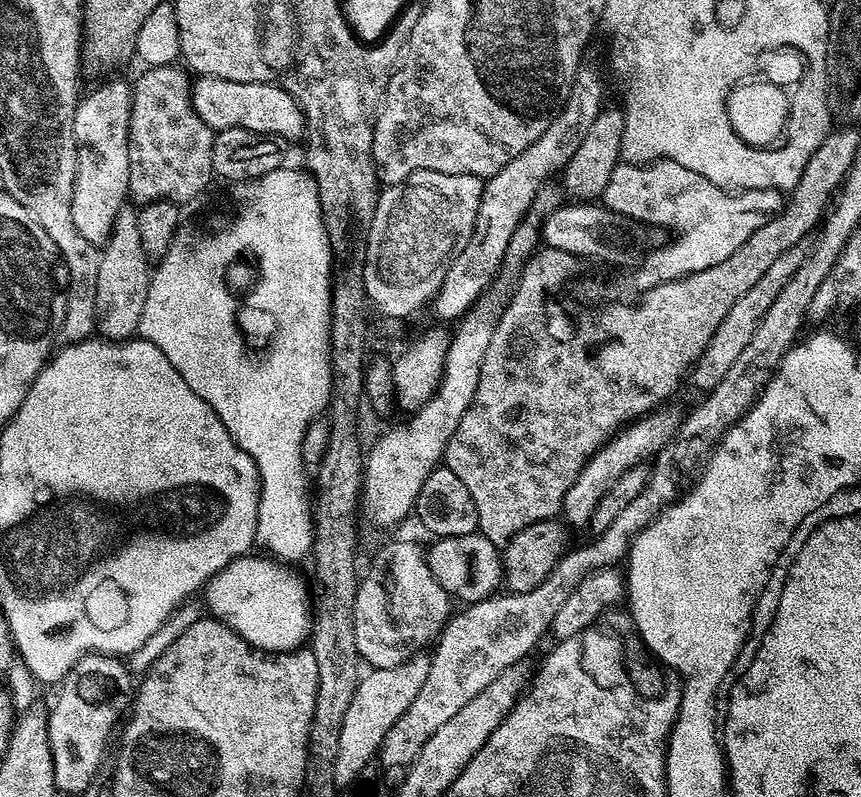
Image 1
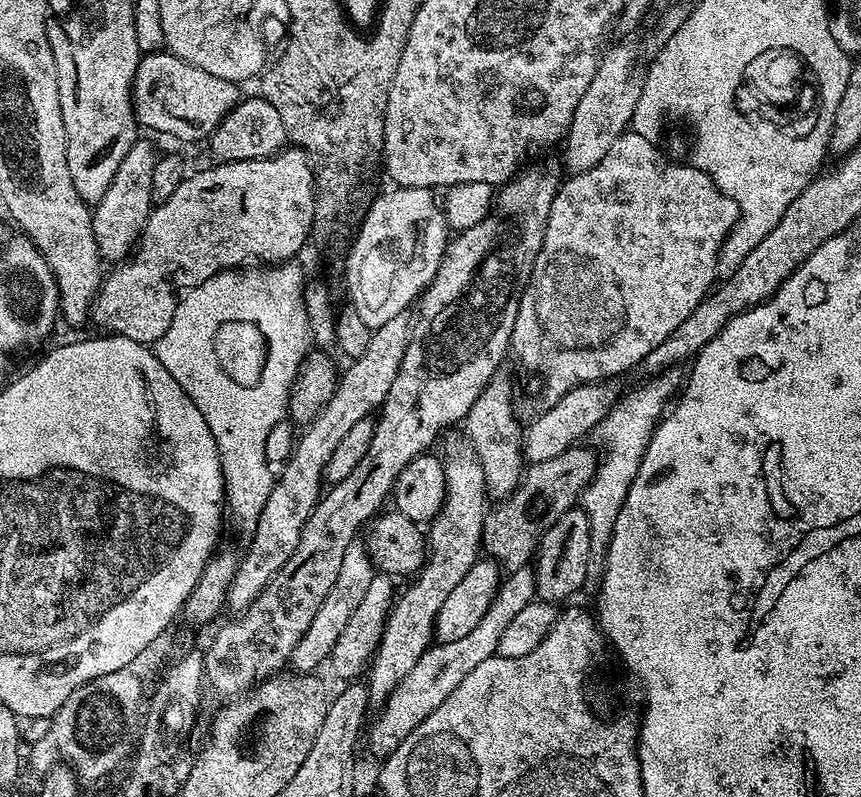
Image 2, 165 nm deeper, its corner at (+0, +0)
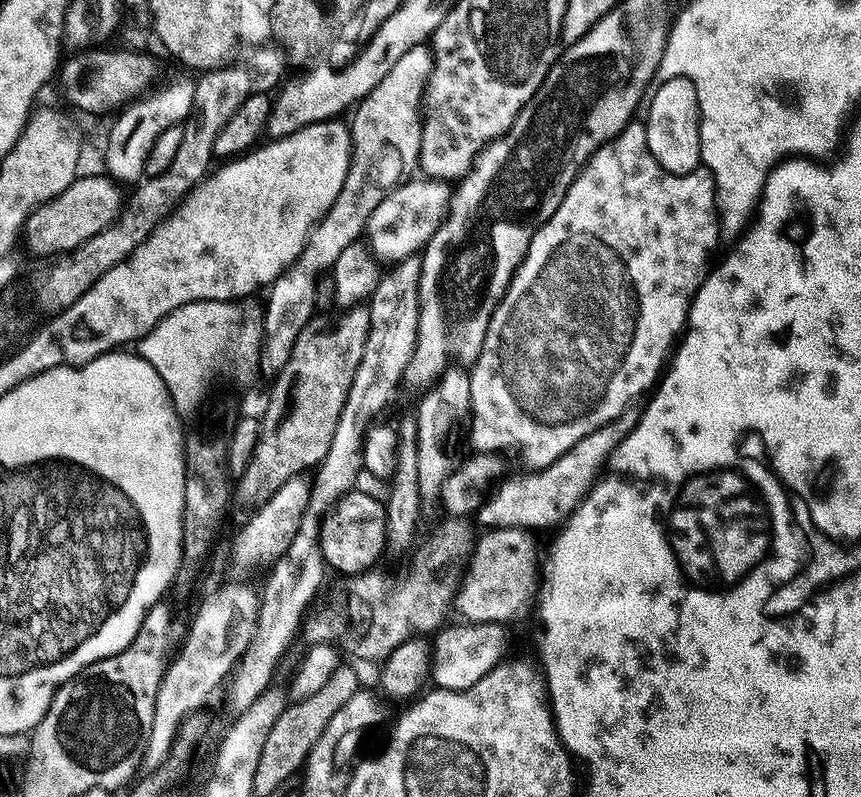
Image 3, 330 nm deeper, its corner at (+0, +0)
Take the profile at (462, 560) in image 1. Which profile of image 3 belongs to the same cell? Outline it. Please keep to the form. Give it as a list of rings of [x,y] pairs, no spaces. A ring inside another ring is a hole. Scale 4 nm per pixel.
[[[355,488],[342,497],[322,523],[320,530],[320,544],[324,561],[329,569],[336,569],[344,576],[360,575],[371,571],[381,554],[385,553],[387,540],[385,538],[385,508],[383,501]]]

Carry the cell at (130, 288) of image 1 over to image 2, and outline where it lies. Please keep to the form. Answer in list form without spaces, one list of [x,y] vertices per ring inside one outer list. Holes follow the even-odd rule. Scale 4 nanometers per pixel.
[[[138,138],[134,146],[130,146],[126,158],[122,158],[114,179],[110,181],[110,190],[106,190],[91,209],[94,242],[98,244],[101,261],[124,262],[132,255],[154,207],[150,185],[157,159],[155,146],[144,138]]]

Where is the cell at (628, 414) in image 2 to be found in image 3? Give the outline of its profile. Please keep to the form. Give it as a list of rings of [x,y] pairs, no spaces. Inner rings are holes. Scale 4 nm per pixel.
[[[633,403],[628,404],[618,418],[608,420],[606,426],[591,431],[550,466],[502,480],[495,487],[494,496],[485,499],[483,506],[476,513],[476,518],[488,528],[537,530],[536,528],[559,527],[572,515],[573,510],[599,479],[613,450],[625,440],[627,434],[633,432],[634,426],[640,420],[640,413],[639,407],[636,408]]]

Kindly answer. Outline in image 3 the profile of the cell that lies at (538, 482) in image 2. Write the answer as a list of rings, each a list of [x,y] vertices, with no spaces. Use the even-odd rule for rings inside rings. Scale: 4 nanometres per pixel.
[[[448,518],[445,521],[445,524],[437,530],[436,536],[430,537],[424,545],[421,543],[415,549],[414,555],[411,557],[412,565],[409,566],[408,573],[405,574],[401,584],[396,584],[391,588],[387,578],[378,572],[379,570],[371,570],[360,575],[353,575],[351,578],[341,579],[341,584],[328,596],[328,609],[321,616],[307,621],[306,628],[312,631],[311,639],[316,642],[340,640],[339,647],[345,653],[347,653],[346,651],[352,652],[354,659],[383,662],[396,647],[408,639],[421,634],[435,633],[448,620],[446,619],[448,607],[449,610],[453,607],[456,593],[472,557],[473,545],[478,539],[477,533],[472,533],[467,519]]]

